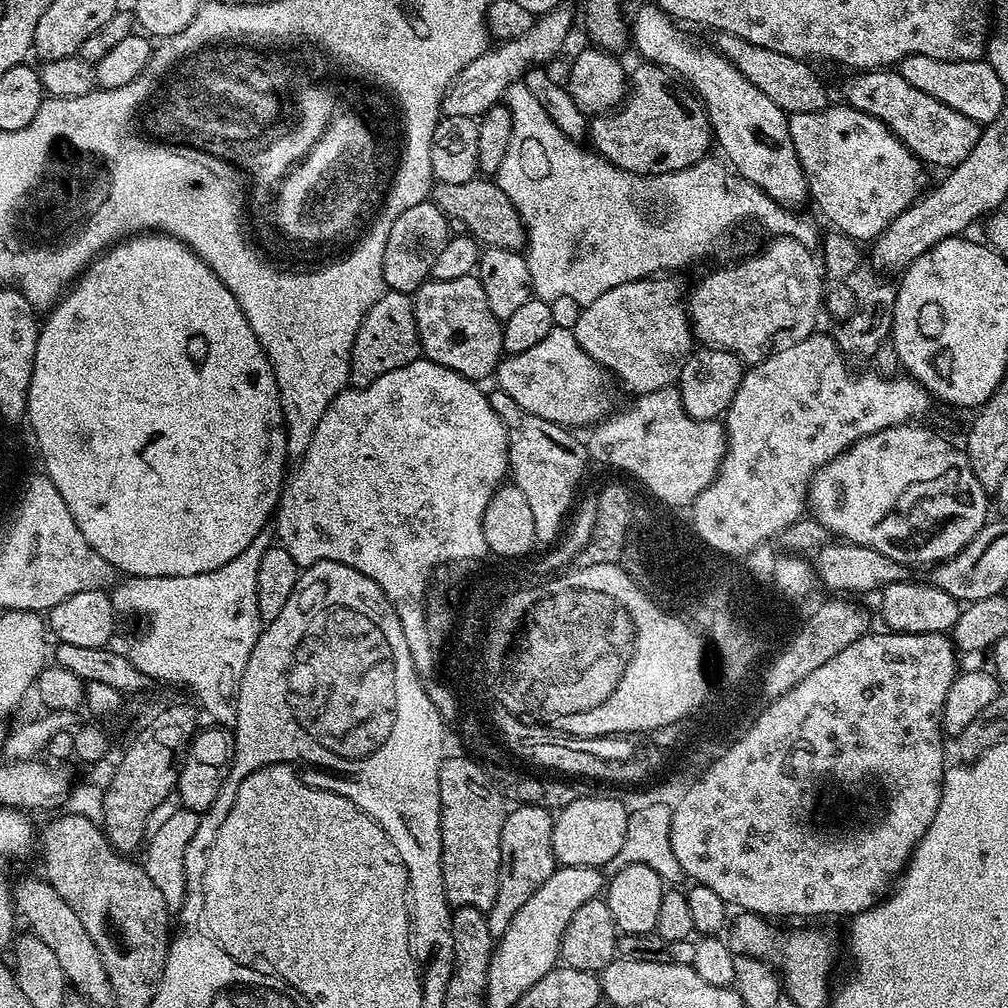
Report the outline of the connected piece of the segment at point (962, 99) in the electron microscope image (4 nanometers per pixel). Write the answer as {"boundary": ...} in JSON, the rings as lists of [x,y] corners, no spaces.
{"boundary":[[[910,54],[902,58],[898,71],[914,90],[922,90],[922,94],[930,94],[930,98],[938,98],[938,102],[946,102],[950,110],[958,110],[976,124],[989,124],[1002,110],[1006,103],[1006,85],[988,64],[987,59],[978,60],[943,60],[942,58],[926,58],[926,54]]]}

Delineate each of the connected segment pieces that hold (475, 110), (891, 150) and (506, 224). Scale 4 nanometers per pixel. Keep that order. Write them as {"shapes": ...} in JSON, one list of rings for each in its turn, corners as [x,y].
{"shapes":[[[[558,6],[539,15],[530,30],[516,39],[506,40],[489,48],[468,63],[449,84],[441,97],[441,113],[450,117],[478,118],[499,103],[510,85],[517,83],[531,67],[547,65],[549,60],[565,49],[574,18],[568,8]]],[[[840,102],[837,108],[789,115],[788,129],[806,174],[811,203],[820,207],[837,233],[857,242],[875,241],[898,214],[920,199],[920,175],[926,172],[925,165],[869,112]]],[[[477,178],[466,182],[437,183],[430,196],[443,210],[445,216],[462,218],[462,222],[466,222],[469,233],[475,236],[481,245],[515,252],[525,247],[526,233],[522,218],[495,179]]]]}

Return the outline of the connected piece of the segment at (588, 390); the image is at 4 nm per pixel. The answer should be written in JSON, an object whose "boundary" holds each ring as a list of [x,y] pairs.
{"boundary":[[[553,326],[550,334],[546,334],[546,338],[542,338],[542,342],[530,346],[530,350],[526,350],[522,354],[505,355],[496,365],[494,380],[500,383],[497,384],[499,391],[510,394],[510,398],[514,398],[514,402],[518,402],[518,406],[522,406],[522,410],[526,410],[530,414],[538,414],[538,418],[546,418],[546,422],[560,424],[569,430],[584,427],[587,429],[605,419],[614,408],[612,388],[608,385],[609,373],[605,372],[601,364],[594,362],[594,358],[590,358],[590,354],[586,354],[586,350],[582,350],[582,346],[578,346],[571,327],[568,326],[565,328]]]}

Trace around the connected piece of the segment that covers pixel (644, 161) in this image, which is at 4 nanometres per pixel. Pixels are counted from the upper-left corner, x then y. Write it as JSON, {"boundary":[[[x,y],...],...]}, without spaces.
{"boundary":[[[640,62],[630,72],[630,87],[618,107],[607,114],[591,117],[586,128],[587,139],[592,139],[591,147],[596,155],[610,161],[614,167],[632,172],[636,176],[661,176],[667,172],[686,170],[694,162],[709,155],[708,147],[713,147],[714,133],[708,124],[708,112],[699,96],[670,68],[660,64]]]}

